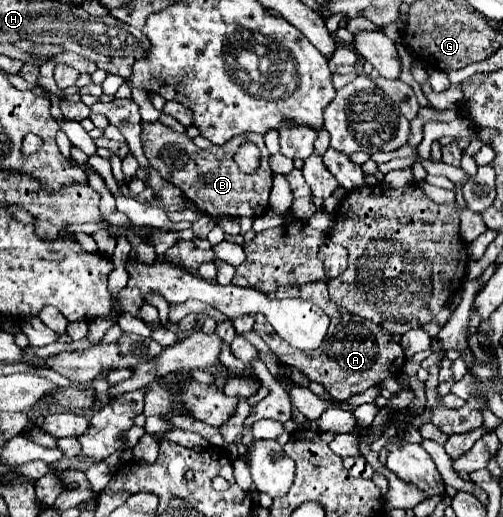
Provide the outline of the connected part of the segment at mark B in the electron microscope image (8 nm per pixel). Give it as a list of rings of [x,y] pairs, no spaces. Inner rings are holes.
[[[141,122],[141,142],[143,152],[151,166],[173,186],[177,186],[183,196],[193,202],[199,212],[221,218],[221,216],[261,216],[269,206],[269,192],[273,186],[273,172],[269,168],[269,152],[261,150],[261,166],[253,174],[245,174],[235,164],[235,138],[227,146],[211,146],[209,150],[199,150],[185,132],[173,132],[161,122]]]

